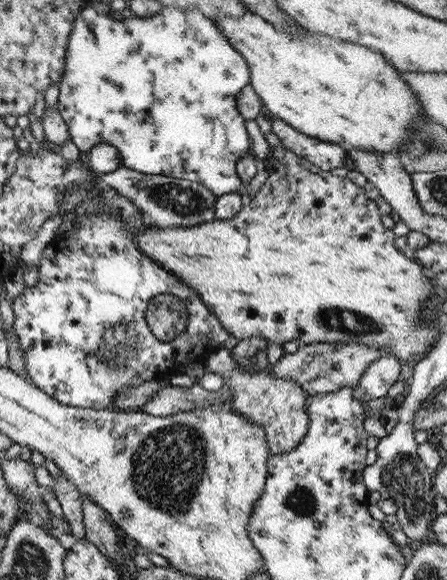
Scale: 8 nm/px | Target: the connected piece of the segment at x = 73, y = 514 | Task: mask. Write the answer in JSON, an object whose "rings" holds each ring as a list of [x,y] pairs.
{"rings":[[[63,475],[54,479],[54,491],[62,510],[62,515],[69,525],[74,539],[85,539],[83,513],[81,510],[81,493]]]}

